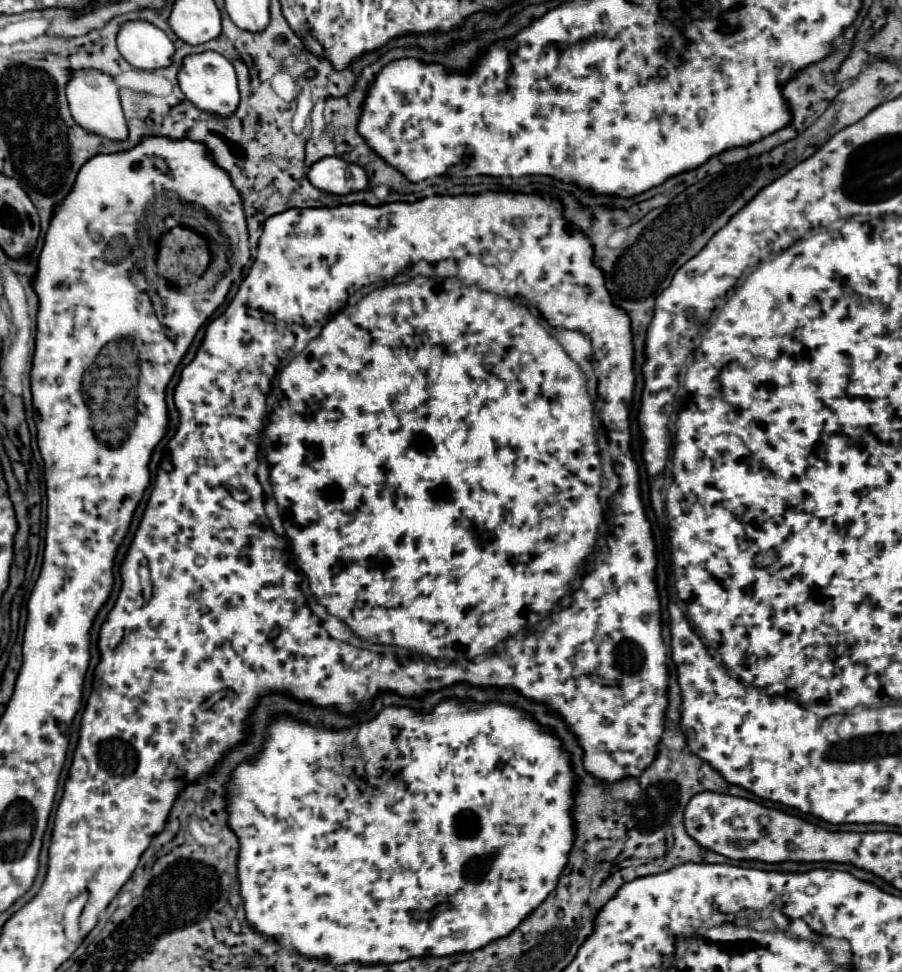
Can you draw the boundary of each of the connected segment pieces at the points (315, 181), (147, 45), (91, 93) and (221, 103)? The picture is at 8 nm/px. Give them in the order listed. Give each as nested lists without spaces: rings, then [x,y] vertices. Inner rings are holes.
[[[327,157],[311,165],[307,177],[311,179],[313,187],[319,187],[321,191],[333,195],[369,191],[367,173],[359,165],[347,163],[339,157]]]
[[[129,21],[121,27],[117,35],[117,47],[119,53],[137,69],[143,71],[153,71],[153,69],[165,69],[171,65],[171,57],[175,55],[175,45],[173,41],[155,25],[147,21]]]
[[[93,69],[75,71],[73,79],[67,85],[67,101],[71,107],[73,119],[85,131],[89,131],[93,135],[101,135],[109,141],[125,141],[129,137],[127,121],[123,117],[123,109],[121,109],[121,101],[119,101],[119,89],[109,75],[105,75],[101,71],[93,71]]]
[[[215,51],[189,55],[183,63],[183,69],[179,71],[179,87],[185,93],[185,97],[201,111],[215,113],[219,117],[229,117],[239,107],[239,89],[237,89],[235,69],[223,55]]]

